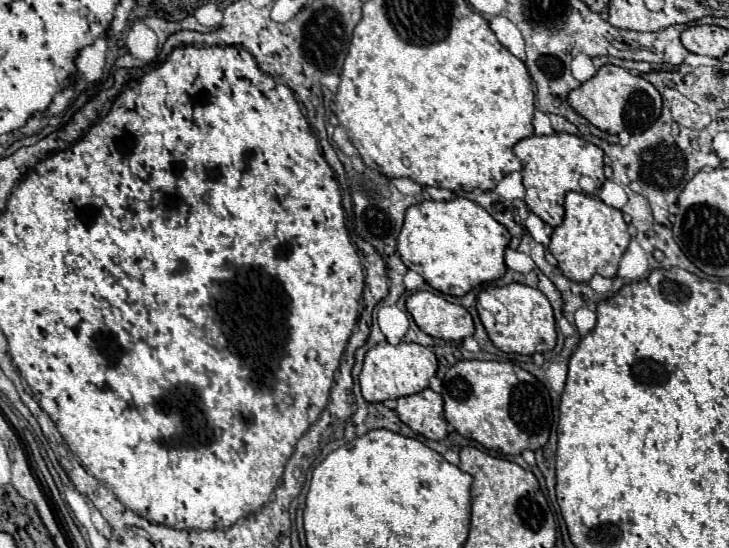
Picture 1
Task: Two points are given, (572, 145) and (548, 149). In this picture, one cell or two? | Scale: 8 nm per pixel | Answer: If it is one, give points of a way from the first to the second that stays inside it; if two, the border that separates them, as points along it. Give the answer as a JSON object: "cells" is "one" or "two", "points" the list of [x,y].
{"cells":"one","points":[[560,150]]}

